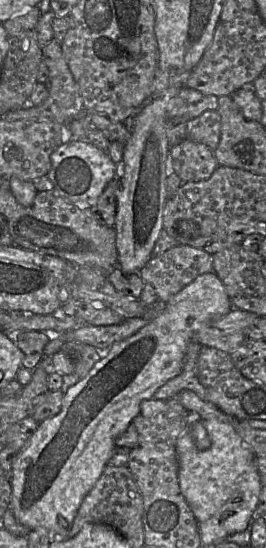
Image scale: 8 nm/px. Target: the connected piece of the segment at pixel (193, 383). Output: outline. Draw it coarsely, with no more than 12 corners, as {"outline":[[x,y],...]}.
{"outline":[[189,344],[181,373],[161,386],[154,399],[190,390],[206,400],[197,374],[202,345]]}

